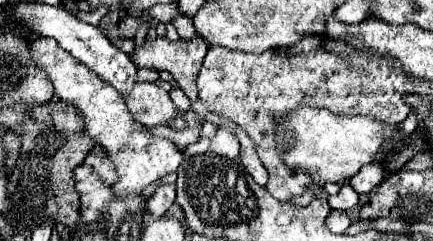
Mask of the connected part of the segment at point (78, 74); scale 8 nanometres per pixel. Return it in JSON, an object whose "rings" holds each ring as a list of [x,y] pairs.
{"rings":[[[40,37],[30,43],[30,57],[36,67],[48,73],[54,85],[54,95],[62,101],[68,101],[80,111],[80,115],[84,117],[84,133],[106,151],[110,163],[118,173],[118,181],[112,185],[114,195],[142,195],[148,185],[178,169],[182,153],[176,149],[176,145],[168,139],[150,135],[146,129],[136,129],[134,117],[124,105],[124,97],[120,97],[120,93],[116,93],[112,85],[104,85],[104,81],[94,77],[94,73],[86,65],[80,65],[68,51],[60,49],[54,39]]]}

